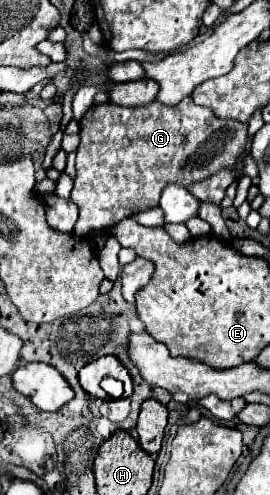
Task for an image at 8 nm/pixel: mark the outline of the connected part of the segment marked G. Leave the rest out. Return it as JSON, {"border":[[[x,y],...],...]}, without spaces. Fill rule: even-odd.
{"border":[[[184,97],[176,107],[166,107],[158,101],[138,107],[122,107],[114,103],[90,107],[80,121],[82,143],[76,151],[78,175],[70,193],[70,201],[80,209],[74,235],[86,237],[92,229],[110,229],[118,221],[132,217],[136,211],[158,207],[160,189],[164,189],[168,183],[186,187],[210,177],[220,169],[228,167],[234,171],[234,165],[246,145],[246,127],[248,125],[242,125],[240,121],[218,119],[208,107],[198,107],[192,97]]]}

